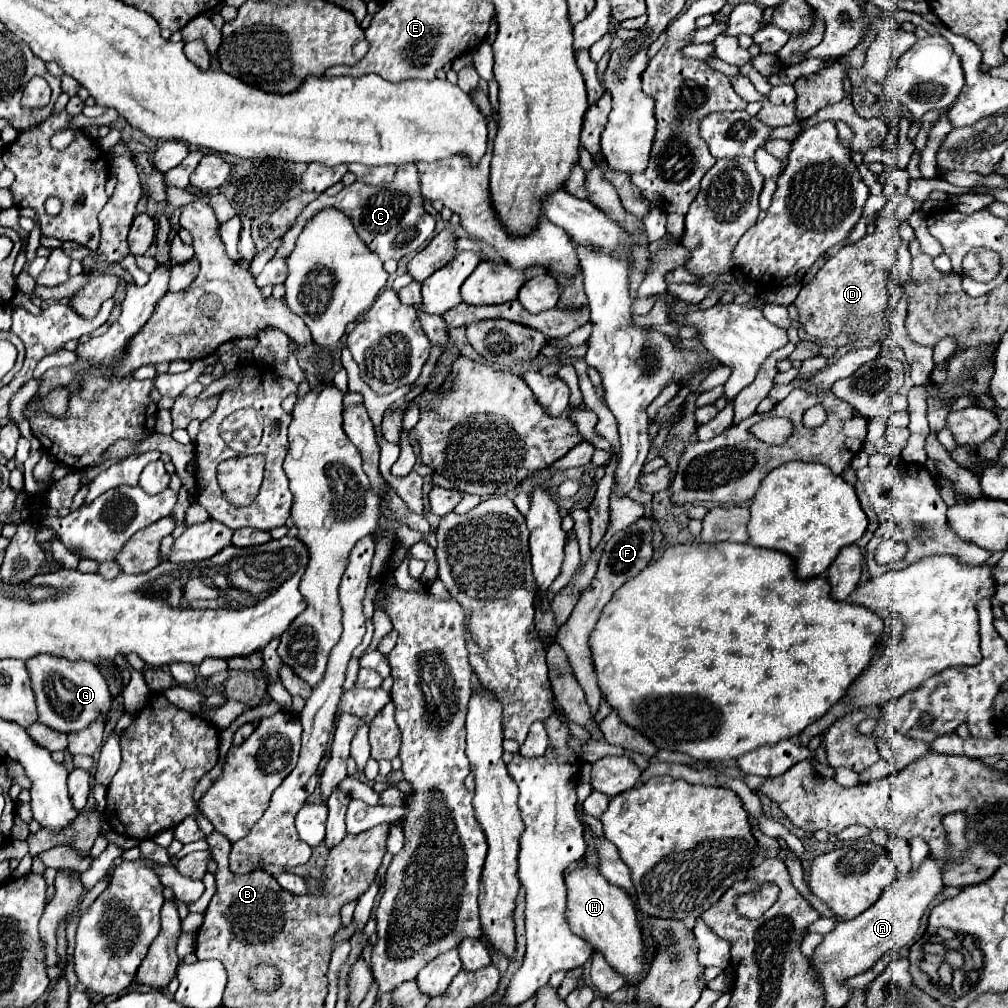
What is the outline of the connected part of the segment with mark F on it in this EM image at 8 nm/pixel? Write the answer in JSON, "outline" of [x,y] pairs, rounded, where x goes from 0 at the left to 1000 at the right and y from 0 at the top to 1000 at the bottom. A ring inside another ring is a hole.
{"outline":[[[637,512],[633,516],[633,520],[629,518],[627,522],[623,522],[621,526],[615,526],[611,528],[603,538],[601,538],[601,544],[599,544],[599,550],[595,554],[595,560],[593,560],[593,567],[587,575],[587,579],[577,587],[575,595],[571,597],[565,613],[554,623],[554,639],[560,643],[560,647],[563,649],[565,653],[565,659],[569,663],[569,669],[571,669],[571,675],[573,679],[577,681],[579,688],[581,688],[581,696],[587,704],[587,712],[593,708],[593,698],[597,694],[597,687],[593,683],[593,675],[591,675],[591,663],[589,663],[589,657],[587,657],[587,647],[585,647],[585,639],[583,639],[583,633],[597,609],[597,603],[601,601],[601,597],[607,593],[607,589],[617,581],[621,579],[625,573],[633,571],[647,556],[647,524],[645,524],[645,512]]]}

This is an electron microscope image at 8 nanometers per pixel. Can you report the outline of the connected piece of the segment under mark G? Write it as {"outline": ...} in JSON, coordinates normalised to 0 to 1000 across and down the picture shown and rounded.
{"outline":[[[36,651],[36,655],[28,655],[26,659],[28,667],[32,667],[32,683],[36,687],[38,712],[42,718],[50,720],[52,724],[69,728],[87,722],[87,718],[99,710],[109,714],[111,688],[107,675],[93,659],[67,659],[67,655],[60,655],[58,651]]]}

